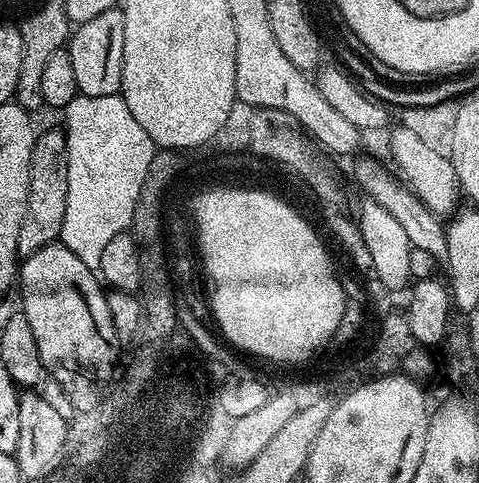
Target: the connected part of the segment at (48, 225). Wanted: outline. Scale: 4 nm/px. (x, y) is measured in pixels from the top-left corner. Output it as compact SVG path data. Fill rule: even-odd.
M62 128L47 129L44 133L42 130L36 136L29 187L27 216L23 219L21 235L17 235L17 251L23 259L41 251L41 247L56 244L61 235L61 223L65 219L65 199L69 199L67 135Z

